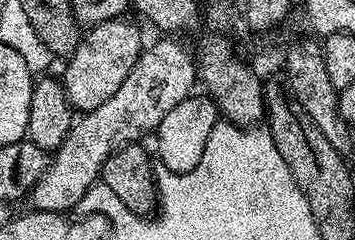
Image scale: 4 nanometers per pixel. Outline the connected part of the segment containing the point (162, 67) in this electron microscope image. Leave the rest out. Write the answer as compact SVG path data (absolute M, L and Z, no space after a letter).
M162 40L166 41L158 41L155 45L147 44L145 46L143 53L136 59L132 71L128 71L128 79L124 79L124 83L120 83L120 88L116 91L116 95L112 95L112 99L100 103L100 107L83 112L71 125L70 134L67 135L64 143L53 154L51 163L44 171L44 175L34 184L34 188L28 194L28 201L34 204L31 206L37 212L65 214L70 211L70 208L73 210L77 207L80 199L84 199L86 192L101 178L104 163L115 151L123 149L125 145L133 145L146 139L142 137L148 136L149 138L155 132L164 115L167 115L176 103L180 103L185 97L189 97L195 92L195 54L193 52L189 53L178 42L181 40Z

